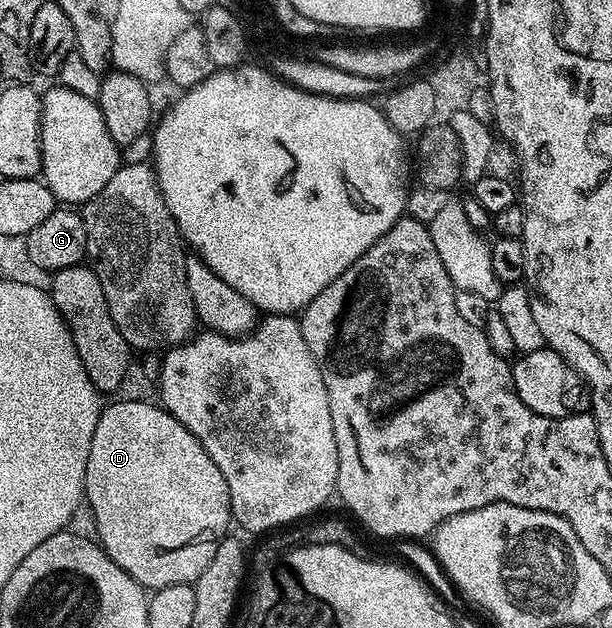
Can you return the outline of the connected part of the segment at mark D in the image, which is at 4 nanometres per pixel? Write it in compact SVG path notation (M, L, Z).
M119 401L112 403L111 406L109 403L103 409L96 424L96 432L92 432L92 448L88 452L84 498L88 506L90 502L90 510L94 513L94 526L98 529L97 541L107 556L120 568L124 568L124 572L128 572L128 576L136 579L147 591L153 592L172 584L193 584L198 581L204 568L208 568L212 556L216 556L216 548L222 539L227 537L229 530L226 529L232 526L228 484L220 468L216 468L212 456L208 456L208 452L200 444L200 440L196 440L196 436L192 436L192 432L188 432L188 428L184 428L184 424L180 424L180 420L176 420L165 408L153 402Z

